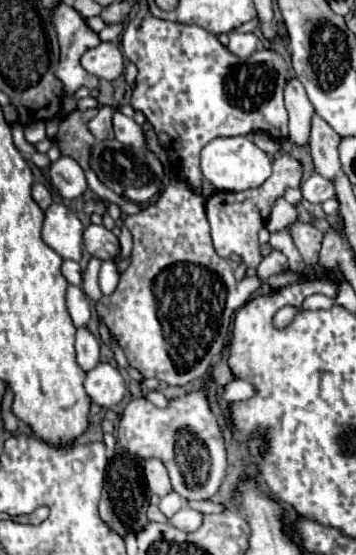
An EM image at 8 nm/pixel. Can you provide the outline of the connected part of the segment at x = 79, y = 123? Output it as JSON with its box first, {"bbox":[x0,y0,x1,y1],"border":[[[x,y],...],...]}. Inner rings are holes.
{"bbox":[53,97,97,171],"border":[[[93,97],[79,99],[77,107],[83,111],[79,111],[79,109],[71,111],[59,123],[59,131],[57,131],[53,141],[57,143],[61,155],[73,157],[87,171],[89,169],[89,151],[91,151],[91,145],[95,143],[95,137],[87,129],[87,121],[91,117],[95,117],[97,109],[89,109],[89,107],[97,107],[97,101]]]}

